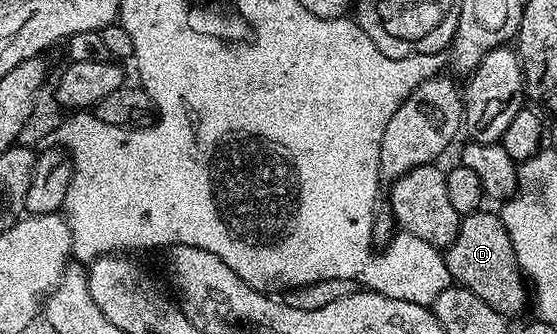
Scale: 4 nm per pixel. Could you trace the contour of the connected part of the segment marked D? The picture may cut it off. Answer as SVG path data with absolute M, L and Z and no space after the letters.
M479 209L471 215L461 216L456 237L444 251L448 273L451 280L476 293L484 305L492 305L496 313L515 317L525 307L527 310L528 284L516 261L512 241L508 237L508 229L504 229L501 214L494 212L493 215L486 210Z

